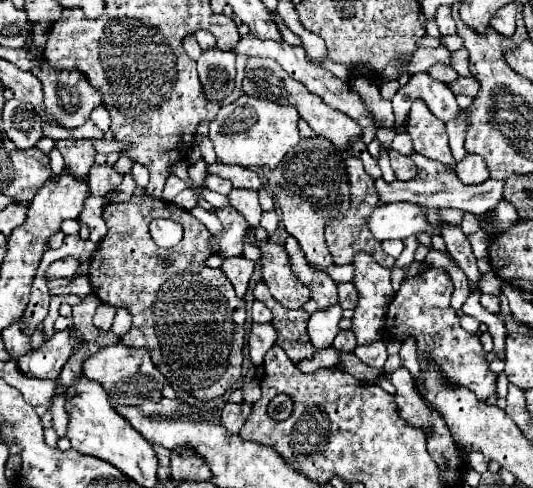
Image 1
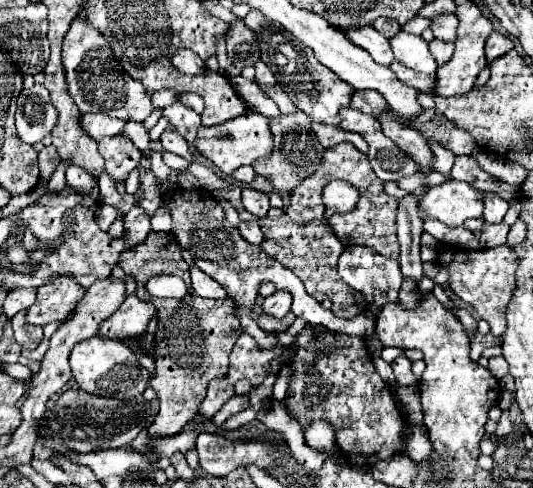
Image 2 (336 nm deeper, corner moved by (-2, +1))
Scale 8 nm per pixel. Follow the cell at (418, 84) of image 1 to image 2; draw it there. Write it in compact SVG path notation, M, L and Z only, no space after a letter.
M401 30L389 40L389 44L395 58L407 68L415 72L425 72L425 74L433 74L437 70L437 62L429 52L429 44L421 36Z

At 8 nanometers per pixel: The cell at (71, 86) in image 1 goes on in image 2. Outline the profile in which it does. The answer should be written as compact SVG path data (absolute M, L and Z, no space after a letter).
M79 14L71 22L71 28L63 38L63 66L67 76L67 90L79 106L81 114L101 112L135 122L143 122L151 114L153 104L145 92L145 86L121 70L113 50L109 50L109 42L105 42L105 36L85 20L85 14Z

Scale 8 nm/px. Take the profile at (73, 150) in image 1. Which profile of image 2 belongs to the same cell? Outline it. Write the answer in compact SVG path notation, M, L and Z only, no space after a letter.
M83 114L81 116L81 126L85 128L85 132L95 138L101 140L103 136L115 136L121 134L125 120L121 118L111 118L105 114Z

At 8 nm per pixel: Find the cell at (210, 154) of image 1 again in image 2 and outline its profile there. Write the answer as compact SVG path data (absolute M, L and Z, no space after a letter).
M242 166L232 174L232 177L240 184L249 185L253 181L255 175L256 173L252 166Z

